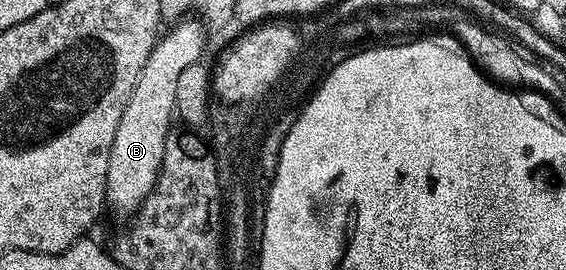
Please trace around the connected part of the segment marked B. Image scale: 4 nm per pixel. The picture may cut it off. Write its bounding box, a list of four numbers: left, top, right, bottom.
[106,20,207,215]

